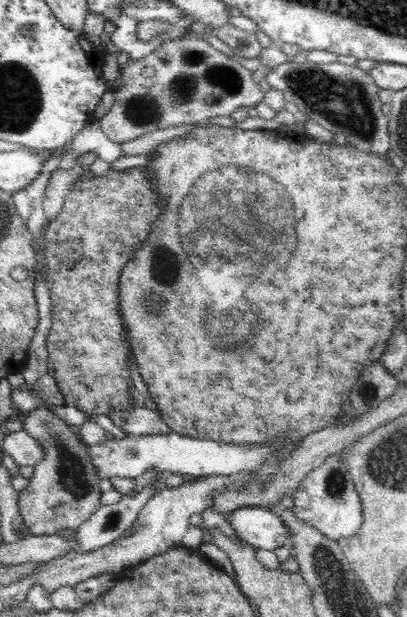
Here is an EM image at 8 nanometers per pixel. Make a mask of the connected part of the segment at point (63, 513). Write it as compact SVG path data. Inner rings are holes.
M47 408L28 413L19 428L35 437L45 451L45 457L34 466L33 476L18 497L19 512L25 527L33 535L51 535L68 528L77 531L97 509L101 509L100 477L90 460L87 445L65 420Z

